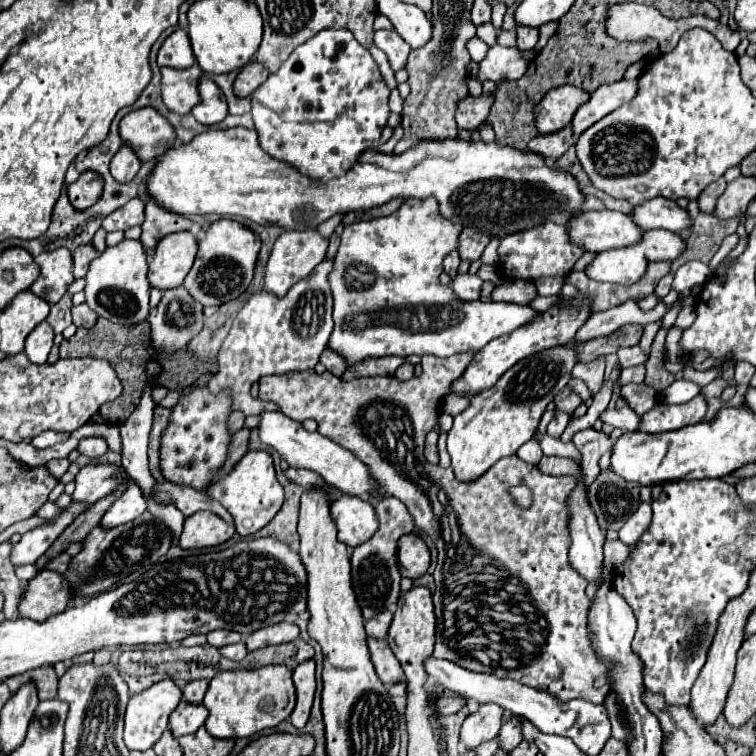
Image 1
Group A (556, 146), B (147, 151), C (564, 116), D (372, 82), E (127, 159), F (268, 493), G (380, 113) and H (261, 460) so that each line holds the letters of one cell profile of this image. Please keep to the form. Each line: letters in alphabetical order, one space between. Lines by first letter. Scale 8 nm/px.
A
B
C
D G
E
F H

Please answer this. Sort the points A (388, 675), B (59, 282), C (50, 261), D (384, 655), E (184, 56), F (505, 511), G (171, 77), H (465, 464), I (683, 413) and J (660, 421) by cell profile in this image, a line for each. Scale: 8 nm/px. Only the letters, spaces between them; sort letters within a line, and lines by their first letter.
A D
B C
E
F
G
H
I J

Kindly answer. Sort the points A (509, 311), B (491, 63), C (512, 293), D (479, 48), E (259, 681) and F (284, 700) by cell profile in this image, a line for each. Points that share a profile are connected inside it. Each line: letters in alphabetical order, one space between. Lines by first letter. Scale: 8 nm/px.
A
B
C
D
E F

